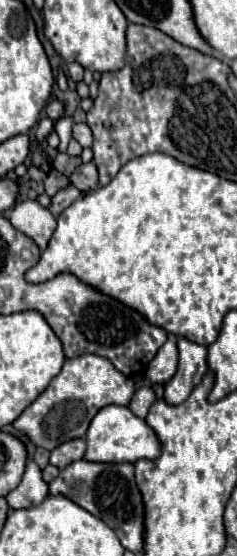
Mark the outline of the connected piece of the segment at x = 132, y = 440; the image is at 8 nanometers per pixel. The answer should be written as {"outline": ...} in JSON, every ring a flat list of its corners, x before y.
{"outline":[[121,405,103,407,93,417,85,441,87,441,85,459,93,463,135,463,139,459,155,461,161,455,161,447,153,429,143,419,135,417,127,407]]}

